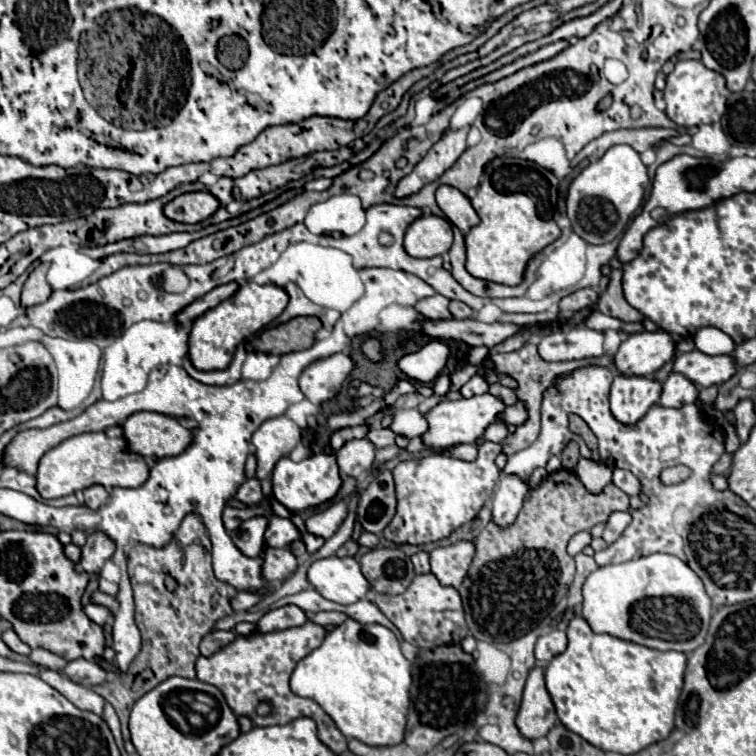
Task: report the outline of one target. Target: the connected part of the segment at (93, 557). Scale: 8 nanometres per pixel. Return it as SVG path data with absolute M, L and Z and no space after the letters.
M92 533L86 539L86 545L82 547L82 555L80 561L74 563L76 571L88 571L90 575L96 575L104 561L110 559L114 553L114 543L112 539L108 539L104 533Z

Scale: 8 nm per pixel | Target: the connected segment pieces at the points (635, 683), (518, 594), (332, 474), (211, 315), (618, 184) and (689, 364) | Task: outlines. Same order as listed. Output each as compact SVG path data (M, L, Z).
M574 617L568 627L568 647L548 663L544 677L556 715L568 731L602 751L632 755L670 735L684 669L684 653L656 651L612 635L596 635L582 617Z
M566 469L558 473L550 473L538 489L530 491L530 497L524 501L520 515L514 525L508 529L500 529L492 521L480 531L476 539L476 555L472 567L468 569L468 577L458 587L462 597L466 623L476 641L486 643L508 643L532 631L558 603L566 597L572 579L574 579L574 559L566 553L566 545L572 535L584 529L592 529L598 523L604 523L614 511L628 511L628 495L620 491L616 485L608 485L600 495L592 495L584 489L578 477Z
M320 453L306 457L302 461L292 461L288 457L280 459L272 473L272 493L278 503L282 503L290 513L300 513L308 507L316 507L320 503L330 501L342 485L338 467L336 467L336 457L334 453Z
M274 283L240 285L232 297L228 297L218 307L194 319L190 331L190 351L188 351L194 367L200 371L214 371L228 367L238 343L242 343L246 337L250 337L252 333L260 331L270 321L274 321L284 311L286 305L288 305L288 293Z
M630 145L610 147L602 159L582 169L568 189L566 211L568 219L572 221L572 231L592 245L614 241L628 225L632 213L642 207L648 183L650 177L646 165L640 161L640 155Z
M690 351L690 353L680 353L676 357L672 373L684 375L688 381L692 381L698 387L710 387L728 381L736 373L736 365L730 355L710 357L700 351Z

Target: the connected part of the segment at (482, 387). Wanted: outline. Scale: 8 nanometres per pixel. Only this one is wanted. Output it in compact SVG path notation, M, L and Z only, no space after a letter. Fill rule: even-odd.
M474 375L468 383L462 385L460 395L468 399L468 397L472 397L472 395L482 395L482 393L486 393L486 391L488 391L488 383L484 381L484 377L482 377L482 375Z

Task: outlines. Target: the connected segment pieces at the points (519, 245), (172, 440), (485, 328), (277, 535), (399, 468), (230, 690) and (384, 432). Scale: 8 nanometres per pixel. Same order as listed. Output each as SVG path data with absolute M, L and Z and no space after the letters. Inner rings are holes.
M498 157L490 161L484 169L484 177L480 181L478 193L472 197L472 207L476 209L480 217L480 225L472 227L470 233L466 235L468 273L484 281L494 281L502 285L518 285L522 281L524 267L530 261L530 257L560 237L560 227L556 223L556 217L558 217L556 203L558 203L558 179L554 177L552 171L518 157Z
M132 413L122 423L128 451L142 457L176 457L192 441L192 433L176 419L162 413Z
M448 319L448 321L424 321L422 331L430 337L448 341L448 339L462 339L472 347L486 345L494 347L504 339L516 335L522 327L514 323L482 323L476 319Z
M272 515L268 521L268 529L266 529L266 545L268 547L288 547L292 541L296 541L300 537L296 525L292 523L292 519L284 519L284 517L276 517Z
M485 441L478 449L475 461L462 461L446 455L400 461L394 467L398 511L382 535L398 545L424 545L440 541L460 525L474 521L486 501L494 495L500 475L495 460L501 452L499 443Z
M306 621L300 627L284 629L284 631L272 631L272 633L260 633L252 631L250 635L238 635L230 645L222 647L218 653L210 657L202 657L196 661L196 679L202 683L212 683L218 687L226 699L226 703L232 707L232 713L236 717L246 715L254 725L266 727L266 725L286 725L298 717L310 717L318 725L318 739L336 755L348 749L346 737L336 729L334 721L322 711L318 703L312 699L298 697L290 691L288 679L296 667L296 663L306 657L310 651L314 651L326 637L324 627ZM260 701L270 701L274 711L266 717L256 715L256 705Z
M372 427L366 435L376 447L388 447L394 445L394 431L392 429L384 429L384 427Z

